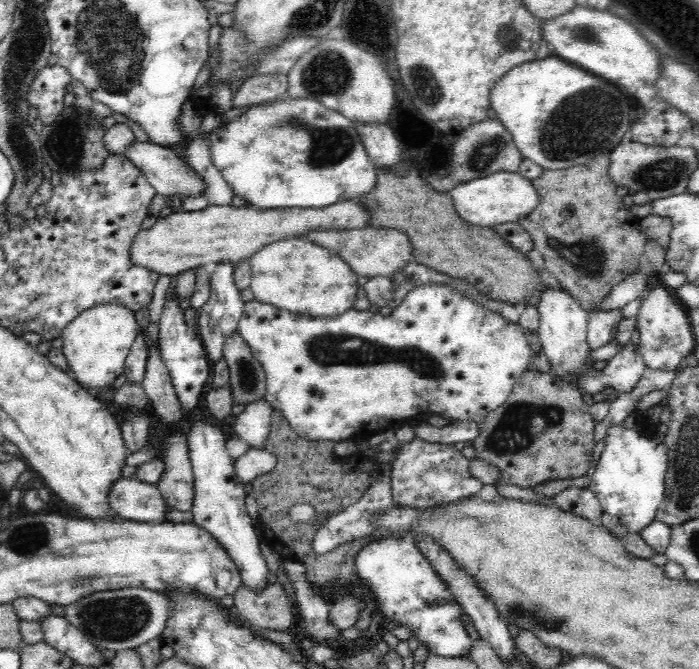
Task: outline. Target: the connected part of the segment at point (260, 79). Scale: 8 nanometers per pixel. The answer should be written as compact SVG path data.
M286 75L255 76L243 81L241 88L232 95L232 108L247 107L248 104L258 104L260 101L272 100L284 96L289 88Z

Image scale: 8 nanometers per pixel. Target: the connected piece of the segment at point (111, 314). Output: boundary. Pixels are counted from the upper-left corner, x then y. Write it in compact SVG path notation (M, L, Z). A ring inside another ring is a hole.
M109 302L81 312L67 324L59 345L66 357L67 370L71 372L72 380L93 393L104 386L110 387L116 377L123 374L126 357L138 330L134 314L127 305Z

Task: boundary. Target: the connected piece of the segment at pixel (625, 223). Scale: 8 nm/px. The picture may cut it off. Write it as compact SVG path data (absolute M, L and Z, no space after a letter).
M598 156L587 163L565 169L544 169L542 174L531 180L536 189L537 205L519 223L528 231L534 241L534 249L542 253L544 268L552 272L560 288L575 297L584 310L591 311L610 290L636 269L642 273L654 274L665 262L665 250L656 241L641 233L636 217L624 207L622 197L616 194L617 186L608 176L609 156Z

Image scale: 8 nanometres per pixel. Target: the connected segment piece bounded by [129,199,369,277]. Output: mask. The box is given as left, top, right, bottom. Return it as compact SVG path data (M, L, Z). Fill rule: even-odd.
M355 199L340 201L322 208L276 208L272 211L258 210L252 206L206 206L196 212L170 212L164 214L152 225L152 228L141 229L129 245L129 259L136 267L147 268L158 275L176 277L180 272L195 269L208 263L236 261L250 258L264 245L273 241L291 237L303 237L311 229L353 229L369 226L369 213Z

